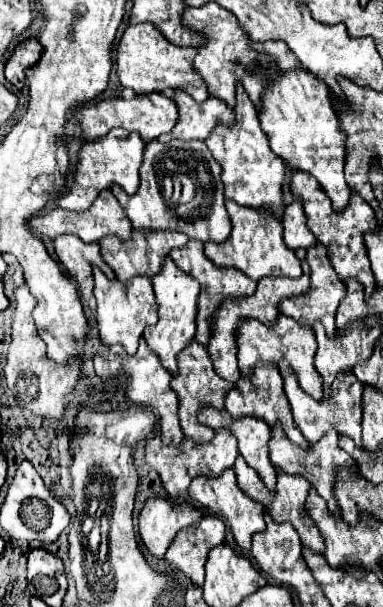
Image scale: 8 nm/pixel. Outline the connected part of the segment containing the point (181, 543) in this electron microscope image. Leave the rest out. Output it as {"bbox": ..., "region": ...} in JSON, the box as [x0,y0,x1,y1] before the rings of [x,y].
{"bbox":[164,516,226,586],"region":[[[206,516],[198,524],[178,532],[164,560],[184,572],[196,586],[202,586],[206,556],[214,546],[224,542],[224,530],[226,526],[220,518]]]}

